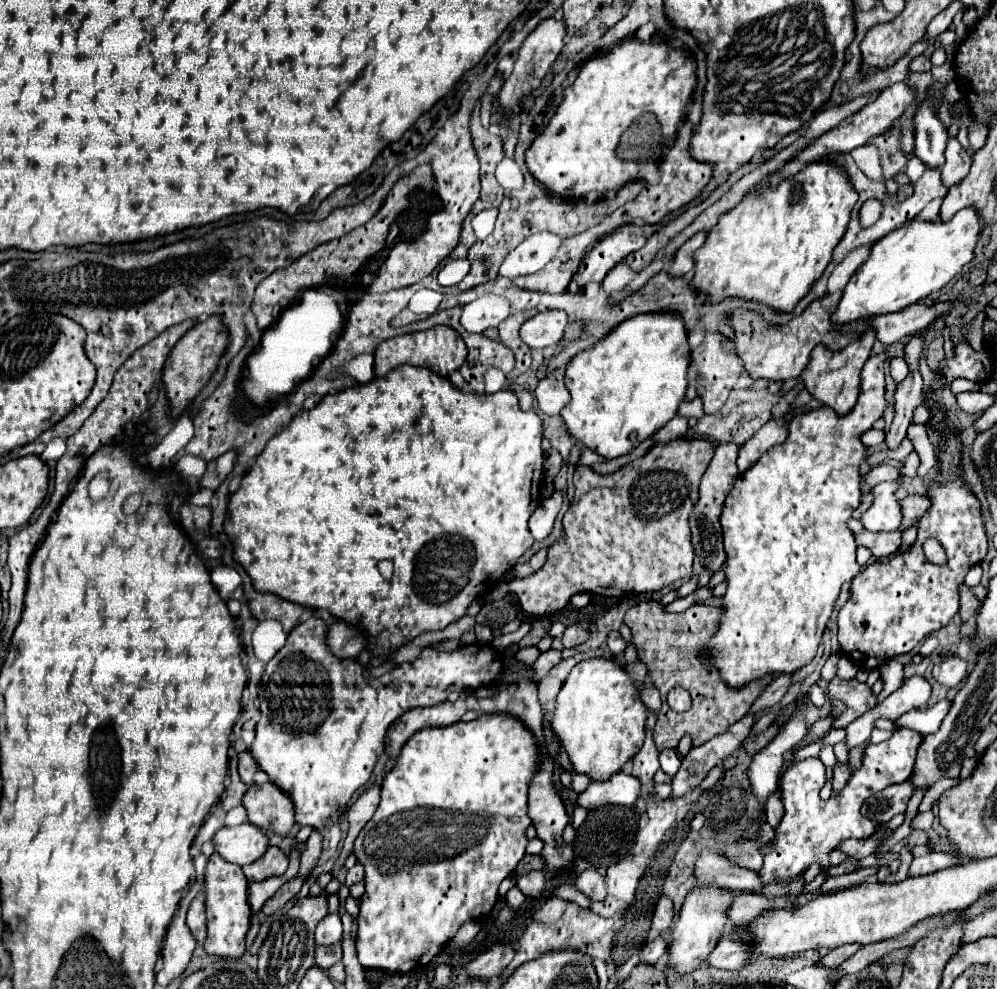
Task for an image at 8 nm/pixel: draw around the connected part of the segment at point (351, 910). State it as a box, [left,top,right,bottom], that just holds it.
[344,897,359,939]

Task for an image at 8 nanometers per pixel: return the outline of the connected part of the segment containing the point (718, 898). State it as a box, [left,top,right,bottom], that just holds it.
[670,883,736,973]

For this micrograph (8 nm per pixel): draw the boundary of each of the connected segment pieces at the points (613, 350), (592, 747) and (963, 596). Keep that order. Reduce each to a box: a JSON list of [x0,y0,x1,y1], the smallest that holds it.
[[560,313,690,459],[552,657,648,781],[958,583,978,621]]

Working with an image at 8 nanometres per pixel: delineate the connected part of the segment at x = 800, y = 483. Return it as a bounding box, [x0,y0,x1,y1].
[708,357,888,687]

